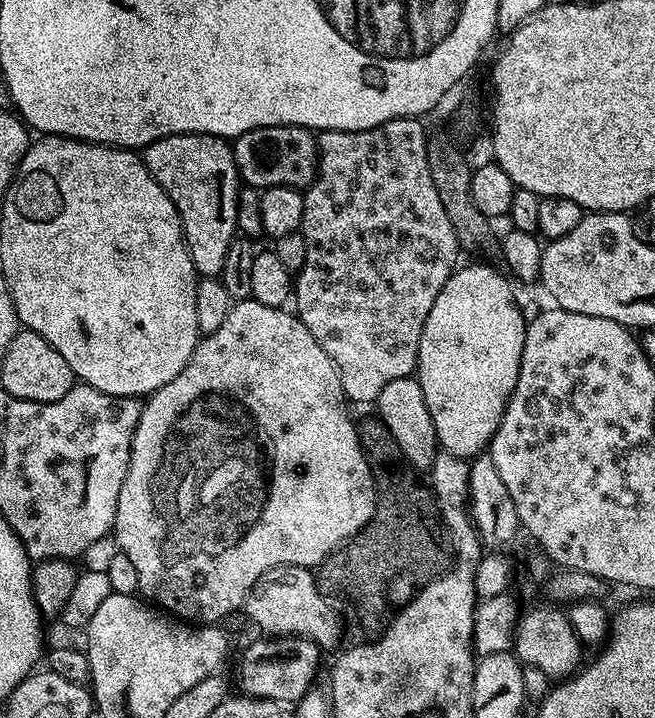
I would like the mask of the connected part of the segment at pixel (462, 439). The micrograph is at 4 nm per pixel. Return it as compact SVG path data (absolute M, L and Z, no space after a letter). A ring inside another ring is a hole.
M488 264L463 268L453 272L428 315L420 340L418 379L436 426L439 447L455 456L475 458L491 445L504 411L508 409L512 391L516 389L522 366L526 316L524 320L516 305L516 296L508 285L509 277L503 271L500 273Z

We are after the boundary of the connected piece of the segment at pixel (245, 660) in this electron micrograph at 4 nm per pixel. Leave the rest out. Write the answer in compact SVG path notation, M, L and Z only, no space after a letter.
M303 636L259 639L245 650L240 660L239 691L257 700L299 702L313 687L312 679L320 668L321 649Z

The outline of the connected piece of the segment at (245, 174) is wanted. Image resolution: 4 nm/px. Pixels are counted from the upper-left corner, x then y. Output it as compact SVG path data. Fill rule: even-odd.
M274 126L250 130L235 137L234 151L241 181L257 190L278 186L304 190L318 175L320 150L316 146L316 136L307 128Z

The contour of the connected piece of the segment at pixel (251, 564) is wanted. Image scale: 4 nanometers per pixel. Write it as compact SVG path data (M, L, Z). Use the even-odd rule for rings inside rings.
M251 298L233 303L226 322L222 322L222 326L216 332L209 332L201 339L195 354L192 355L192 361L181 370L178 378L174 378L147 397L141 409L140 422L132 439L128 477L124 479L120 491L114 529L120 551L126 554L126 558L130 558L130 562L134 562L134 570L138 570L140 592L149 601L159 605L163 611L185 622L216 626L224 622L220 620L226 619L231 612L238 611L243 606L244 599L246 604L257 585L278 565L292 564L298 570L319 569L329 556L339 552L349 541L359 536L376 515L378 489L374 469L368 463L368 454L362 443L357 421L348 417L348 408L350 409L350 404L345 397L336 363L330 358L330 354L326 354L326 350L322 350L322 346L318 346L318 338L310 334L310 330L300 321L299 315L288 310L276 314L276 309L270 312L270 306L268 310L262 310L262 306L256 306L256 300ZM244 326L274 328L268 332L280 332L282 340L288 340L288 346L264 346L264 356L248 356L248 344L238 340L242 338L240 332Z

